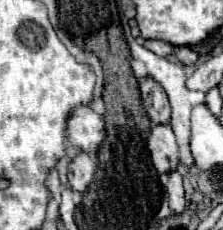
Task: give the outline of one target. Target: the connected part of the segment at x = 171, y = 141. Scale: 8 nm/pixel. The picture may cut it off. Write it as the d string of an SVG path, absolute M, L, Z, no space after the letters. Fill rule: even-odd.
M169 123L153 125L147 147L151 153L151 161L159 173L167 173L169 169L175 169L175 165L179 165L179 145Z

